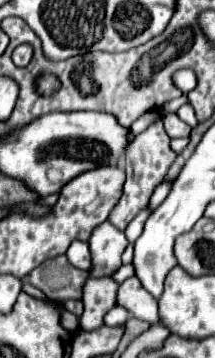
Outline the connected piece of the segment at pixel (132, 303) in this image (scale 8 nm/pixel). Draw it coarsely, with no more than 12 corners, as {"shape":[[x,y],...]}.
{"shape":[[138,277],[118,289],[118,305],[132,317],[160,323],[158,303]]}

